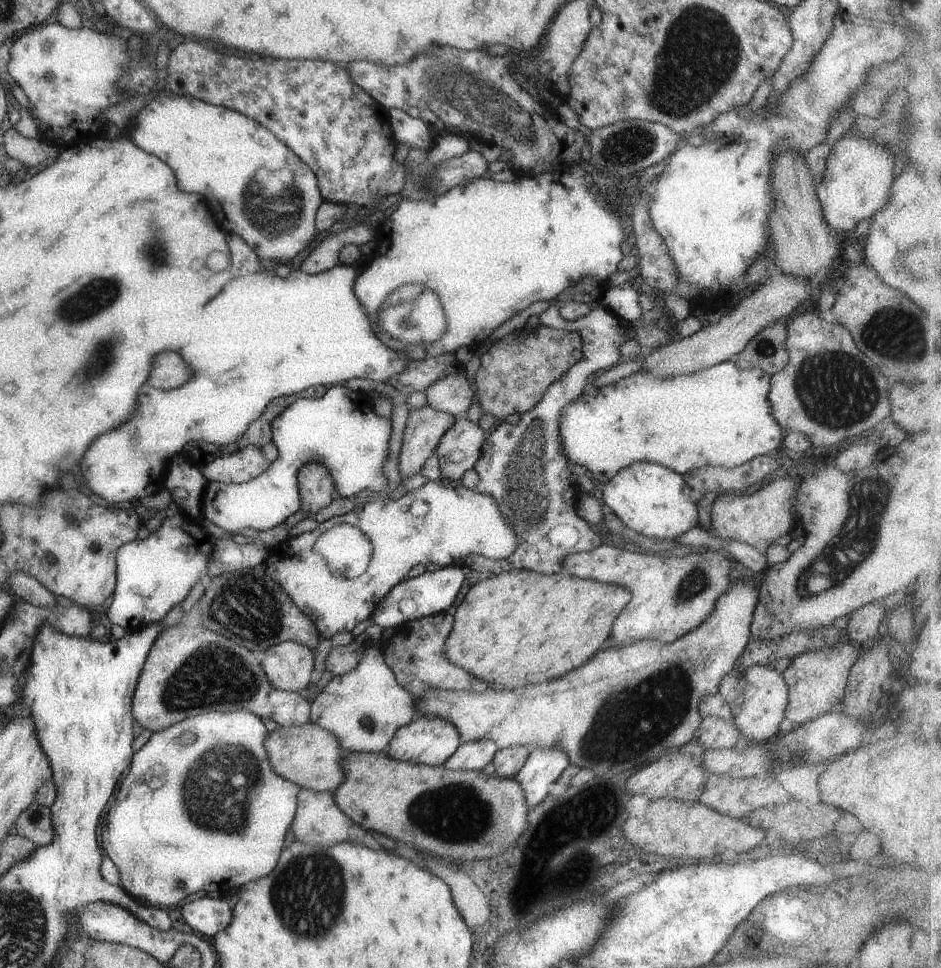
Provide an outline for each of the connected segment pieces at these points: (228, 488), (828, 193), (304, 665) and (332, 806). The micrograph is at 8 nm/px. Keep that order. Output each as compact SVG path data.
M328 386L327 390L317 400L301 398L294 400L283 409L279 416L270 422L272 442L277 449L277 457L269 464L267 470L244 483L218 483L208 481L202 494L201 521L207 520L229 534L235 535L243 528L254 528L264 531L274 527L287 516L300 508L297 469L304 463L313 459L321 463L332 478L334 489L340 497L357 494L363 488L368 488L374 494L385 489L389 484L381 471L383 460L387 456L387 444L391 434L391 423L386 418L377 416L370 406L370 401L360 391L352 391L347 386Z
M851 128L846 129L834 142L826 157L822 179L816 185L816 197L822 206L823 220L834 235L847 234L861 219L870 220L873 211L881 206L881 202L885 202L889 194L889 184L893 180L891 168L893 164L897 166L893 155L885 154L885 150L881 150L881 146L875 145L871 139L856 139L856 136L847 138L848 135L853 135Z
M283 641L265 650L261 668L274 689L298 693L310 684L313 650L293 641Z
M300 788L290 824L297 841L319 846L352 842L349 839L349 826L352 825L350 818L337 808L332 791Z

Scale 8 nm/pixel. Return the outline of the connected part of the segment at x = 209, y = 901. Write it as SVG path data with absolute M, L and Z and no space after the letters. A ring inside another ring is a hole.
M202 897L179 905L183 920L203 936L215 936L222 931L232 919L232 910L227 907L227 902L219 899Z

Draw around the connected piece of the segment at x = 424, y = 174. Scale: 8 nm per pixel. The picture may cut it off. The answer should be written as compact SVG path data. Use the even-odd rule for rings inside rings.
M468 149L461 156L450 158L441 164L431 164L429 161L421 163L407 162L405 164L405 174L401 188L397 194L401 194L399 199L410 201L432 201L437 196L441 196L444 190L451 188L455 184L462 184L473 179L487 175L487 162L480 153Z

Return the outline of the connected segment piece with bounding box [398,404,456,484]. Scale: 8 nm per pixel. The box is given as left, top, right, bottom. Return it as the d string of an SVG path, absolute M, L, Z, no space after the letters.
M427 404L409 411L398 452L401 484L405 477L419 472L421 463L434 451L439 439L455 419L456 417L436 411Z

